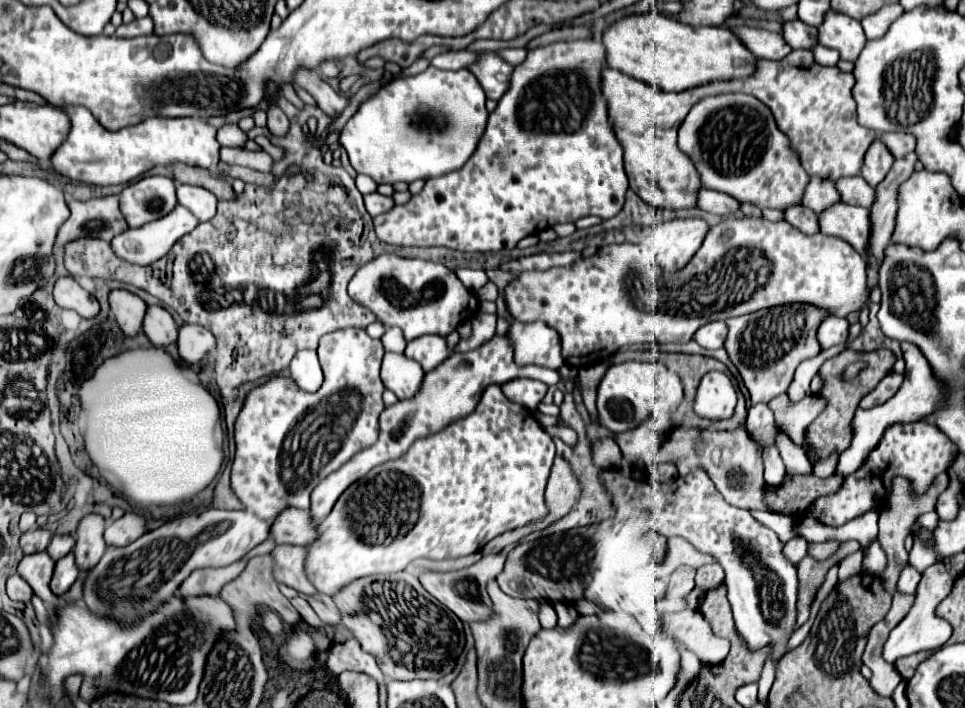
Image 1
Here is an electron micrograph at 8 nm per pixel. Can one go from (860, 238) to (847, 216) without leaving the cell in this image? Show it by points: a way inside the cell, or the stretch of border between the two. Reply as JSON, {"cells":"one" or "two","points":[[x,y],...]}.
{"cells":"one","points":[[858,239]]}

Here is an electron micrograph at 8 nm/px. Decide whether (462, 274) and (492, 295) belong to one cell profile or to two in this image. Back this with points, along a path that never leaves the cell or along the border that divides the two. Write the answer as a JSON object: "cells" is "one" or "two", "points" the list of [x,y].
{"cells":"two","points":[[476,295],[477,292],[484,285],[486,285],[486,283],[489,280]]}

